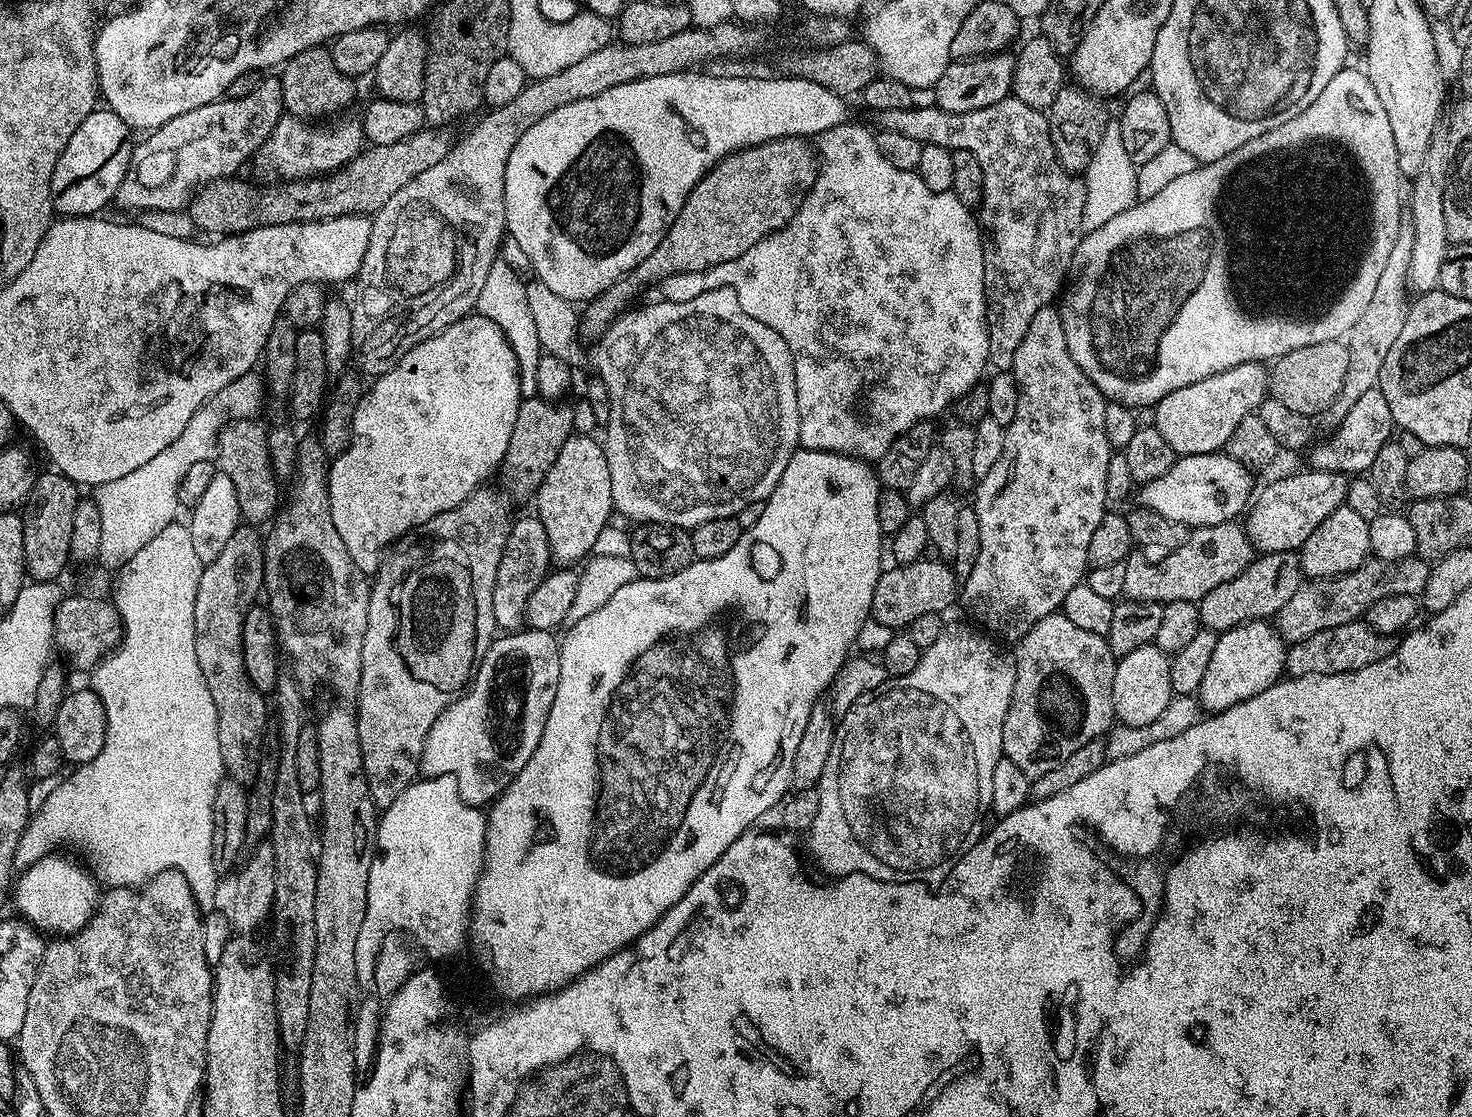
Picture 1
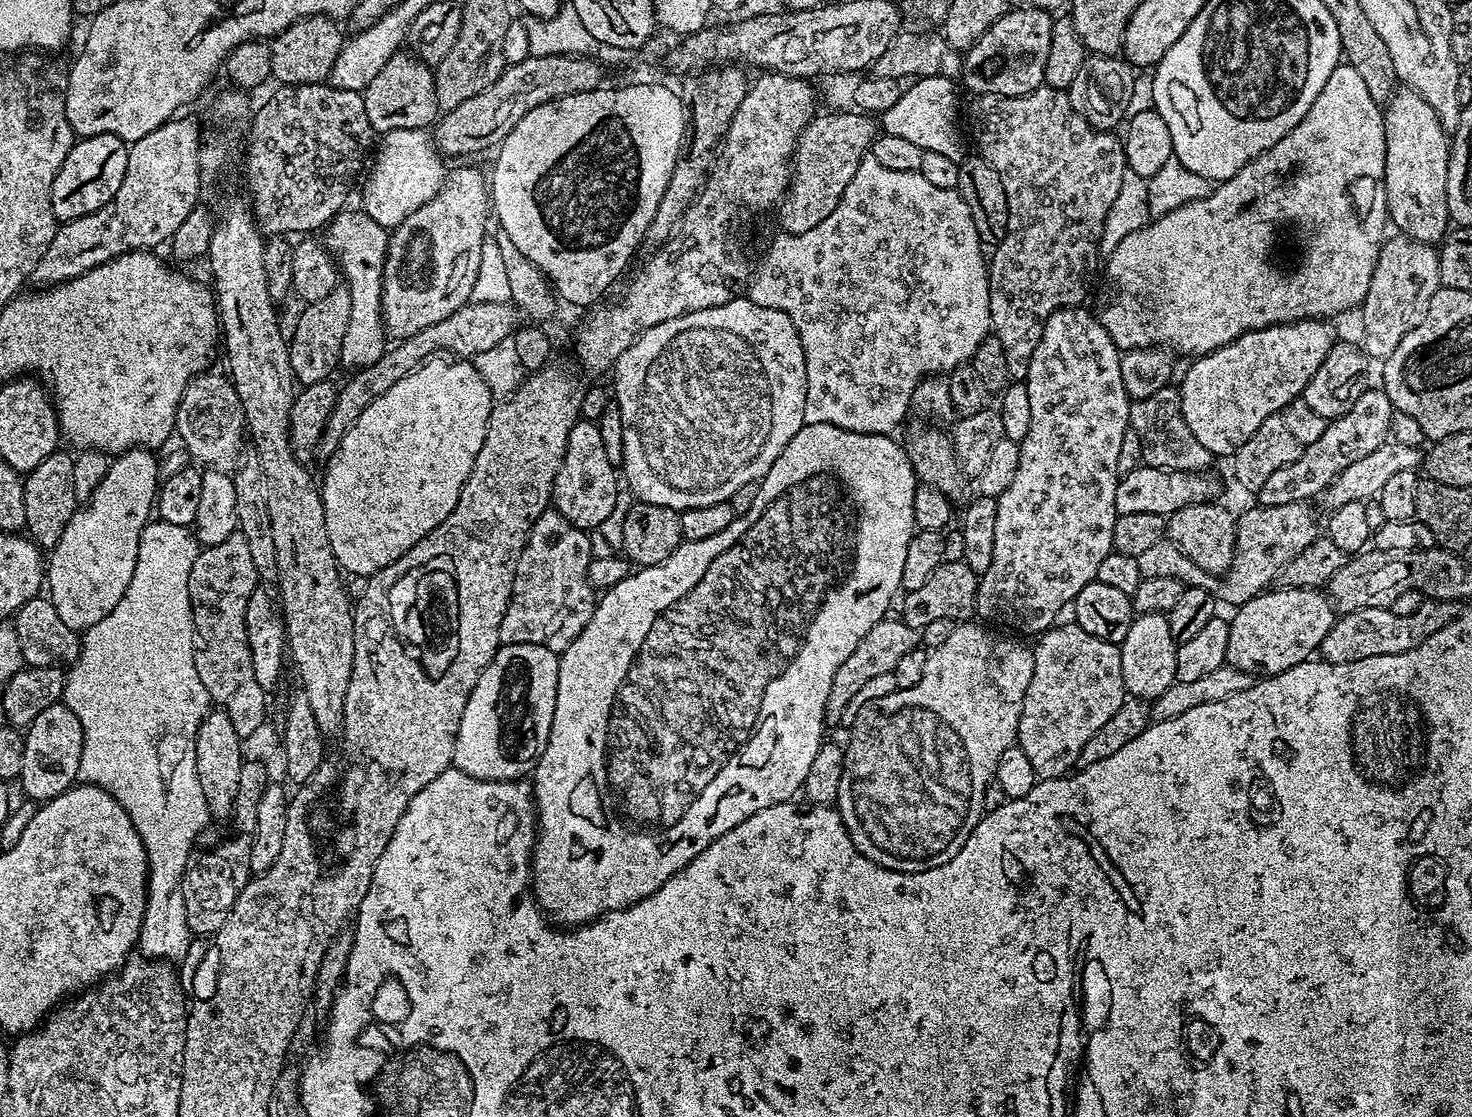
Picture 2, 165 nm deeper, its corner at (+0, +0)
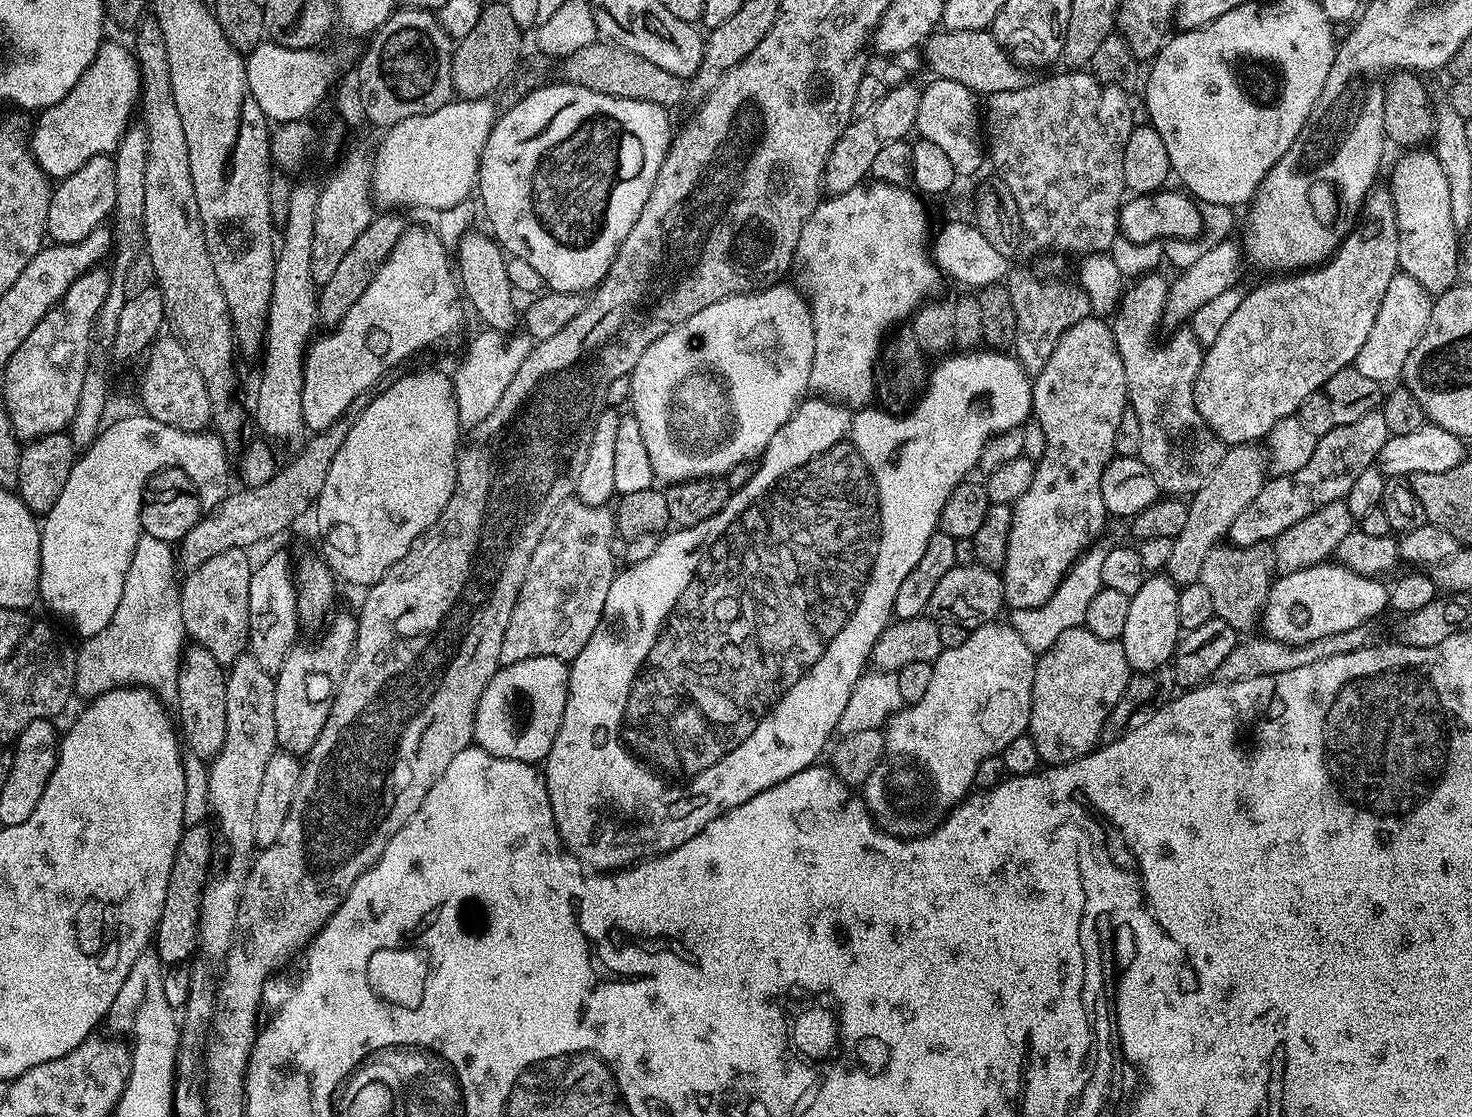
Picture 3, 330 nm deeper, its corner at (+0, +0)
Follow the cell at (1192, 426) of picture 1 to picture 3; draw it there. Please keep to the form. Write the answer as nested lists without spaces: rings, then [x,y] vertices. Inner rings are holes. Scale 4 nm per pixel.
[[[1377,186],[1369,192],[1364,199],[1364,211],[1352,232],[1338,246],[1338,250],[1315,268],[1305,268],[1293,271],[1291,274],[1276,274],[1265,284],[1257,286],[1253,292],[1245,291],[1238,305],[1218,333],[1218,338],[1212,344],[1207,345],[1204,361],[1196,379],[1195,398],[1198,412],[1214,430],[1217,437],[1223,440],[1225,445],[1235,446],[1238,444],[1250,444],[1260,442],[1267,437],[1268,431],[1282,418],[1293,415],[1299,409],[1300,403],[1310,394],[1321,391],[1326,381],[1338,370],[1349,367],[1355,361],[1358,350],[1362,350],[1362,342],[1366,342],[1370,334],[1370,326],[1374,326],[1374,318],[1378,318],[1378,306],[1382,306],[1382,298],[1386,298],[1386,286],[1390,286],[1390,278],[1394,278],[1400,267],[1398,262],[1398,218],[1394,208],[1394,198],[1387,187]]]

